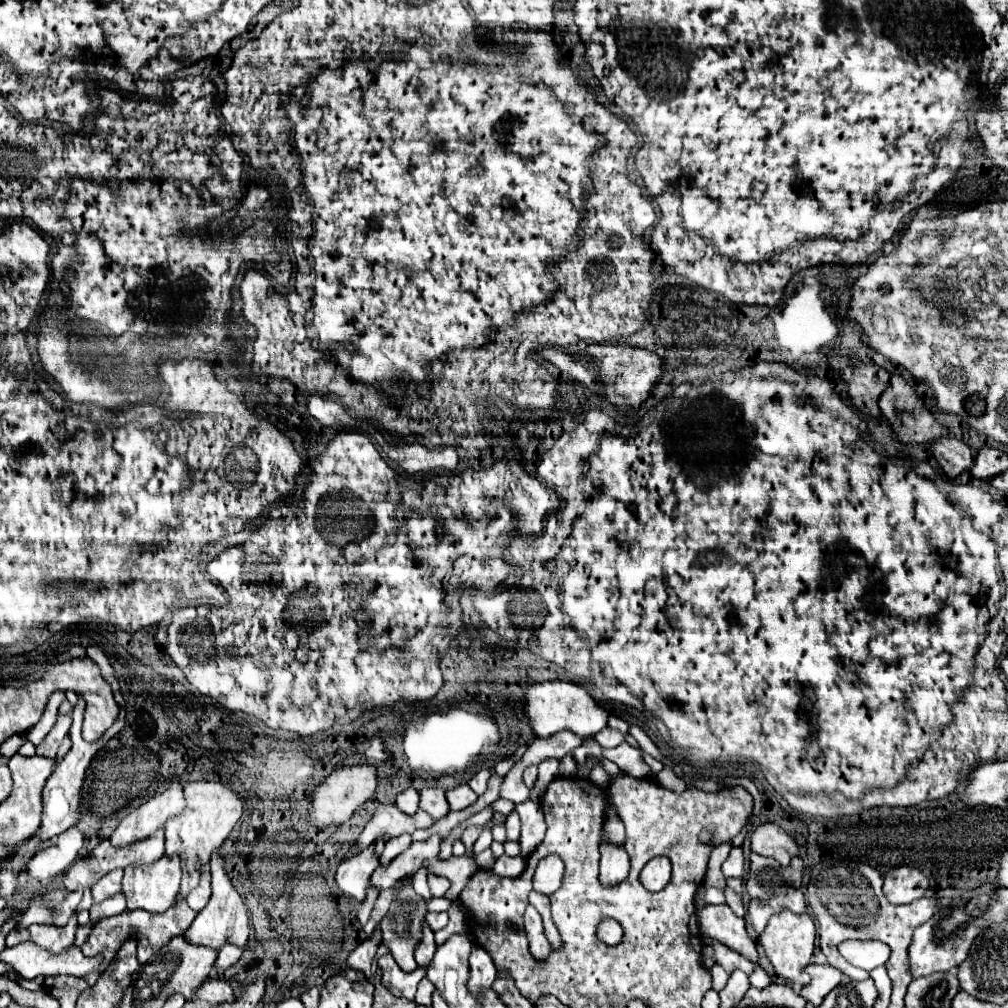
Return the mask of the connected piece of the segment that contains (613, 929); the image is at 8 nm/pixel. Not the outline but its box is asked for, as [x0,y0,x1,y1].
[597,919,623,945]

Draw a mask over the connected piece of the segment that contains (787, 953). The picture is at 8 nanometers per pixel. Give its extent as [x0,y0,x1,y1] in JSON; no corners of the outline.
[759,911,815,985]

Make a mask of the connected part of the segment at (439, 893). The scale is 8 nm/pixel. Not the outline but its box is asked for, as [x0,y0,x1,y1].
[428,874,450,897]

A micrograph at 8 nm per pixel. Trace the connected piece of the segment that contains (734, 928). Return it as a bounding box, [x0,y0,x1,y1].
[697,905,757,961]

